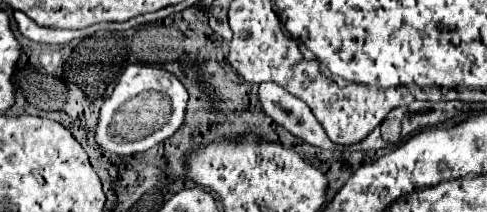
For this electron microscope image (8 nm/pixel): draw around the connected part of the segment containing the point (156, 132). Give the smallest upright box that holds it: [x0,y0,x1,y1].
[95,65,187,155]

